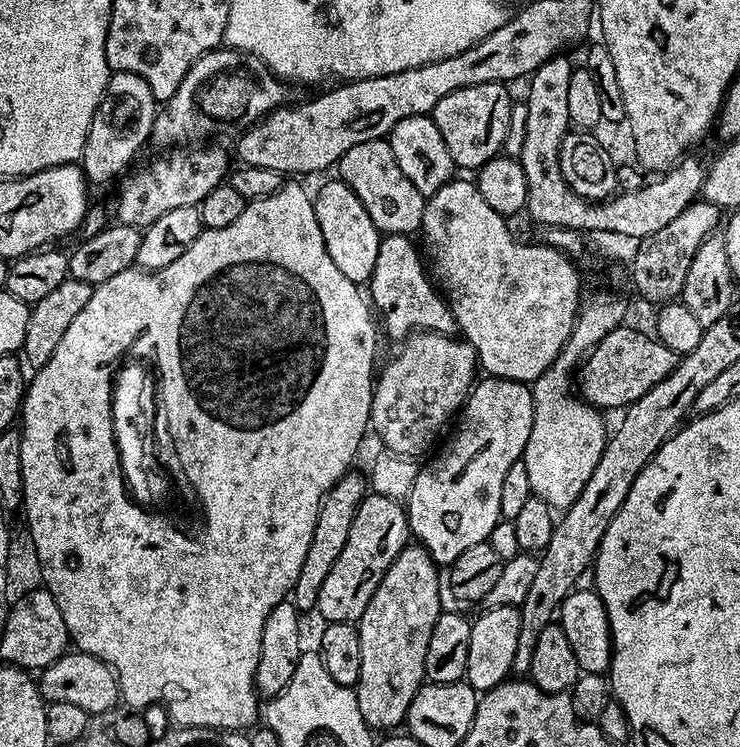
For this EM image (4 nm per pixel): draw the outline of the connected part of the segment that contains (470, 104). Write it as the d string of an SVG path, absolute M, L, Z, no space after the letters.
M504 84L466 86L454 90L454 94L446 94L446 98L434 106L430 114L432 121L438 126L438 134L442 134L442 142L446 142L446 150L450 150L450 158L457 169L478 170L490 162L490 158L501 155L514 103L506 89Z

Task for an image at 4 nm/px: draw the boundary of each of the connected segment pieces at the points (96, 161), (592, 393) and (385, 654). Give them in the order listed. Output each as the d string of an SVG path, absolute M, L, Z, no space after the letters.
M112 72L109 75L104 97L98 102L98 110L94 110L94 118L90 122L84 153L79 158L84 179L89 185L108 184L129 171L140 147L149 143L157 111L158 102L150 86L146 86L146 81L138 78L138 74Z
M621 326L606 334L584 357L578 368L578 392L593 408L627 408L650 386L658 386L674 369L678 356L655 335L638 328Z
M409 543L386 570L382 582L378 582L378 590L374 590L366 610L359 618L362 666L354 691L358 698L358 710L362 710L362 718L373 730L399 729L396 727L399 724L401 727L407 721L414 694L418 694L421 684L425 683L426 646L430 642L430 630L434 630L434 622L438 622L442 611L440 588L442 592L442 572L433 562L432 555L419 543Z

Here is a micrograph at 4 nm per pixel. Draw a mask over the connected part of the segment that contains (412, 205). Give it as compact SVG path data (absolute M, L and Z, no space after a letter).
M387 139L358 142L358 146L350 146L350 150L342 154L338 171L339 179L343 180L346 186L350 186L354 194L358 194L358 202L366 206L370 222L374 222L381 234L407 236L420 232L426 197L411 184L406 174L402 174Z

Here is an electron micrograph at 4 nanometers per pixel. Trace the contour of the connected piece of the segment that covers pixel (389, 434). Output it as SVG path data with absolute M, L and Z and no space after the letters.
M417 330L401 344L396 357L386 361L384 369L382 364L375 377L370 428L387 451L420 458L444 423L463 408L478 376L478 361L467 340L455 335Z

